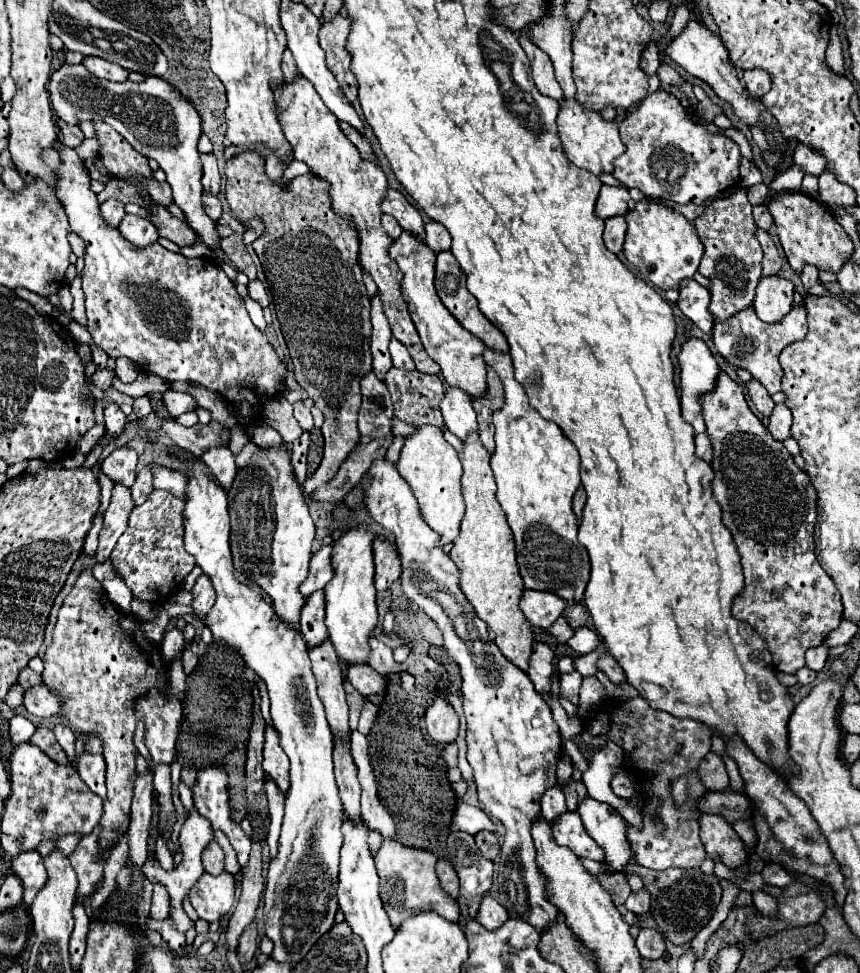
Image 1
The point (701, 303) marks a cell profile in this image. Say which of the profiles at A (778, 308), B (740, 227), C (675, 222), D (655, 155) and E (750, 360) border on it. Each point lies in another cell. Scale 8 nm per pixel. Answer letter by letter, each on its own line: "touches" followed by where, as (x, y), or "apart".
A: apart
B: touches (708, 304)
C: touches (682, 280)
D: apart
E: touches (712, 328)

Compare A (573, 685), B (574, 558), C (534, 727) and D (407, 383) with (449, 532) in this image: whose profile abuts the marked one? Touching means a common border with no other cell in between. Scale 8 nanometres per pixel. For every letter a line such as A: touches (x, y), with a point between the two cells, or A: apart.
A: apart
B: apart
C: touches (418, 506)
D: touches (429, 424)

